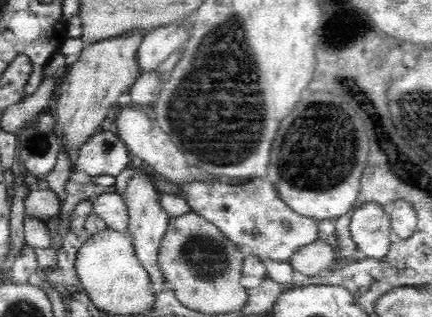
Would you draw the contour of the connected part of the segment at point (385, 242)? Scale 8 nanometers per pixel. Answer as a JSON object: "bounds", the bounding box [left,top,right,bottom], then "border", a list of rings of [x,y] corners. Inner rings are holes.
{"bounds":[349,201,395,259],"border":[[[373,201],[353,209],[349,231],[363,256],[371,259],[384,259],[395,239],[391,217]]]}

